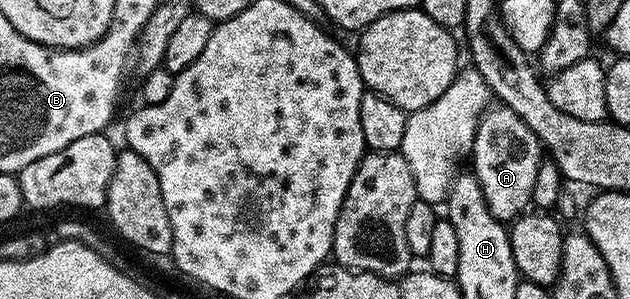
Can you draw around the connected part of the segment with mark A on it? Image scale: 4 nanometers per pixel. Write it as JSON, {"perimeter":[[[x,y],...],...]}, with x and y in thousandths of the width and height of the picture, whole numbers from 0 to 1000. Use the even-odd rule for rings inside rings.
{"perimeter":[[[773,358],[759,391],[759,431],[752,438],[752,552],[749,572],[768,635],[768,676],[784,726],[798,742],[814,742],[843,692],[851,622],[851,569],[860,552],[863,498],[851,448],[811,361]]]}

